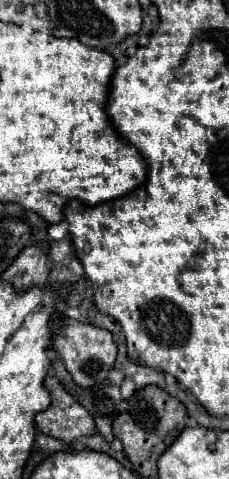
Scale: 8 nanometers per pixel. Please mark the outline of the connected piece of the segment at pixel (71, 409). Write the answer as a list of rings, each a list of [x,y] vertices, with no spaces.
[[[51,375],[45,377],[45,385],[51,393],[51,405],[35,415],[35,425],[41,433],[71,443],[81,435],[95,433],[93,417],[71,397],[63,385]]]

